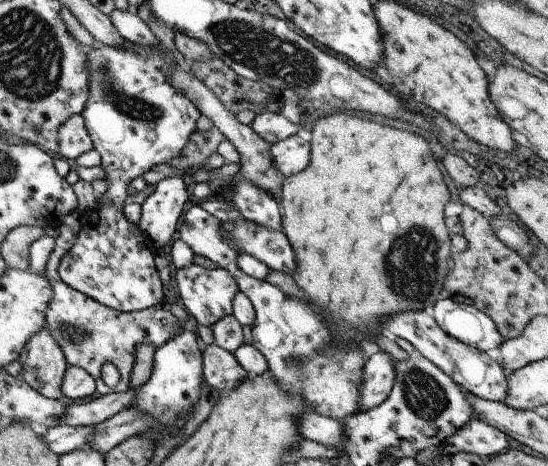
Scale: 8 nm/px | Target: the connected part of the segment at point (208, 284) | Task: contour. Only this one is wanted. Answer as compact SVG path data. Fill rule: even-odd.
M192 263L188 268L180 268L174 272L176 292L180 298L181 307L192 315L198 325L211 327L223 316L232 314L232 300L238 292L238 286L230 272L220 267L205 269L202 266Z

